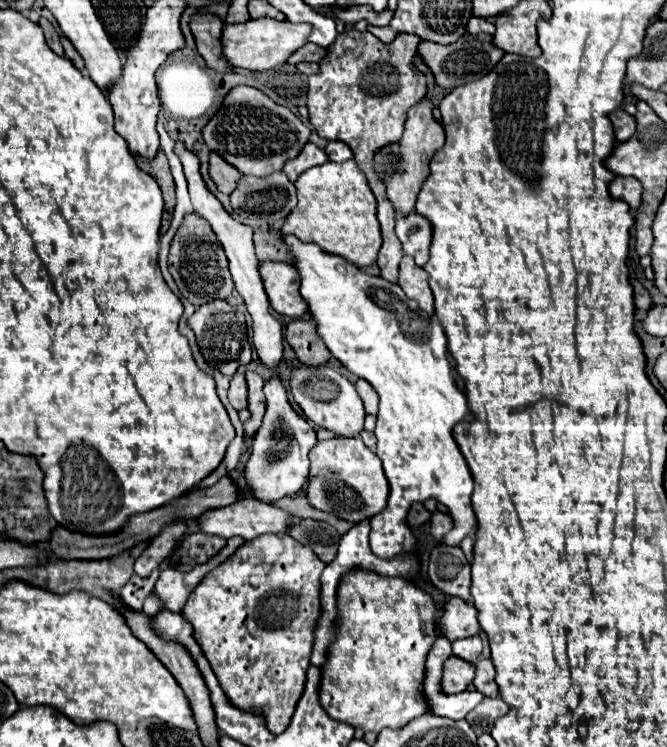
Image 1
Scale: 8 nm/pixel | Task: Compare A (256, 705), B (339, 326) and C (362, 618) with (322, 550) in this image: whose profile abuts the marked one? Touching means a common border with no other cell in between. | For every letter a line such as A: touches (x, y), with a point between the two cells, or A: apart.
A: touches (306, 546)
B: touches (336, 551)
C: apart

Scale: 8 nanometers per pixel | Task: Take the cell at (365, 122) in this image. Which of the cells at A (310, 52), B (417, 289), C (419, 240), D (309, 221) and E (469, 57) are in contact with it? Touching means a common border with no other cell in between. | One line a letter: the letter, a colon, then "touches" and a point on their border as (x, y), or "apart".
A: touches (323, 57)
B: touches (399, 265)
C: touches (398, 236)
D: touches (376, 205)
E: touches (417, 49)

